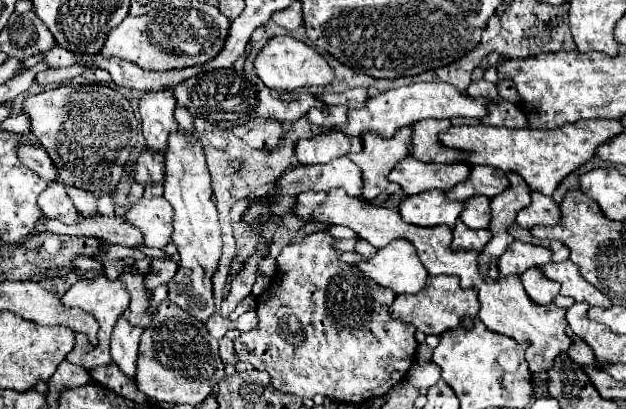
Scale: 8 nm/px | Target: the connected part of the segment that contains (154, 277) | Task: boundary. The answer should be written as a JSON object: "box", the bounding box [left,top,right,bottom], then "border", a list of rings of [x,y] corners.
{"box":[143,259,177,291],"border":[[[153,259],[151,261],[151,269],[149,273],[145,275],[143,283],[149,291],[153,291],[155,287],[163,285],[163,283],[169,283],[169,279],[177,273],[177,263],[175,259],[167,259],[167,261],[159,261],[159,259]]]}

